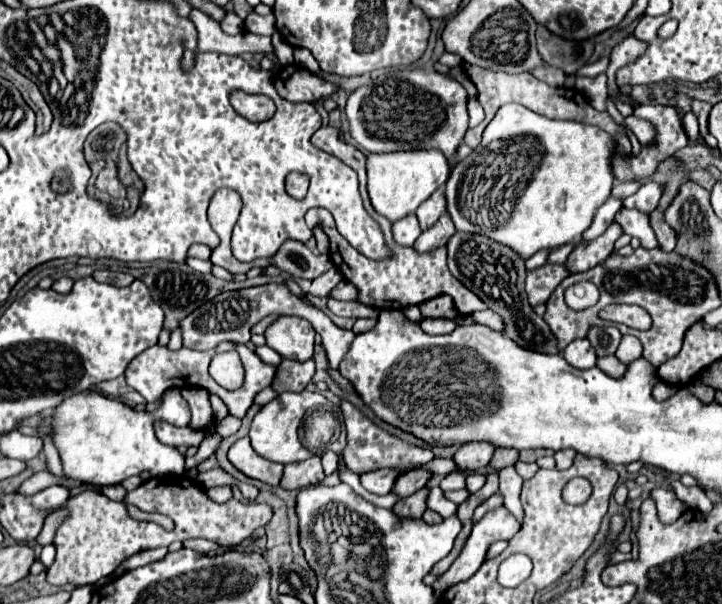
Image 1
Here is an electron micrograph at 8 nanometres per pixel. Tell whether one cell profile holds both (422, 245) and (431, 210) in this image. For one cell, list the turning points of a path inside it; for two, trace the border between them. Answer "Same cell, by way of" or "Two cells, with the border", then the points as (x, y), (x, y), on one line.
Two cells, with the border (422, 231), (434, 226), (435, 222), (446, 213)

